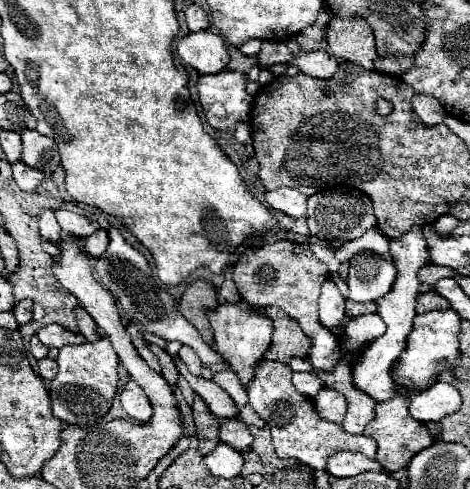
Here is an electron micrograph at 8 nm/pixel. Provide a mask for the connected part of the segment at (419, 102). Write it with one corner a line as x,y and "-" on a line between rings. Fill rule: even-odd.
416,93
412,97
412,107
418,113
418,117
430,127
442,123
442,119
446,115
446,109
442,107
442,103
438,103
438,99
432,99
428,95
418,95

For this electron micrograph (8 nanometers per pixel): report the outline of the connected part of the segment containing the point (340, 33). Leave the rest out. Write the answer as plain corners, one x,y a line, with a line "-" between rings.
332,15
328,23
328,49
334,57
342,57
346,61
354,61
364,69
374,69
376,47
374,35
364,17
342,19
340,15

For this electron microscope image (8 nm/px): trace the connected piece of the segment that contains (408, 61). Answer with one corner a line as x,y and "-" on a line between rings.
386,57
386,59
376,59
376,69
380,73
388,73
388,75
402,75
408,67
412,67
412,57

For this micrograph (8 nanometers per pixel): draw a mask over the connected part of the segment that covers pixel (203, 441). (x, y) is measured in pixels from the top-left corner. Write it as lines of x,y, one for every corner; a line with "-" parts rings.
194,395
192,415
194,415
194,425
196,425
196,437
198,437
200,455
208,455
220,443
220,439
218,439
220,421
214,419
210,409
206,407
206,403
198,395

